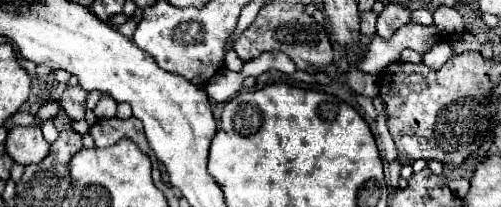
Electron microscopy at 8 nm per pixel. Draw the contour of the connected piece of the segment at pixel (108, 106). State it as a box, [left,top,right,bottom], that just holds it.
[94,94,117,118]

